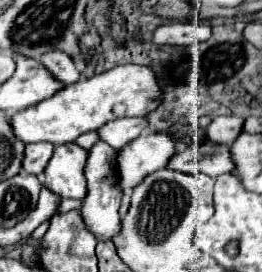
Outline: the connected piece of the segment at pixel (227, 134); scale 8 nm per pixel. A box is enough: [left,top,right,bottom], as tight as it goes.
[207,116,243,144]

